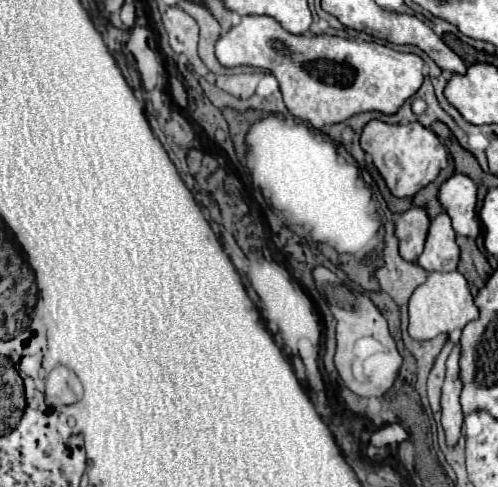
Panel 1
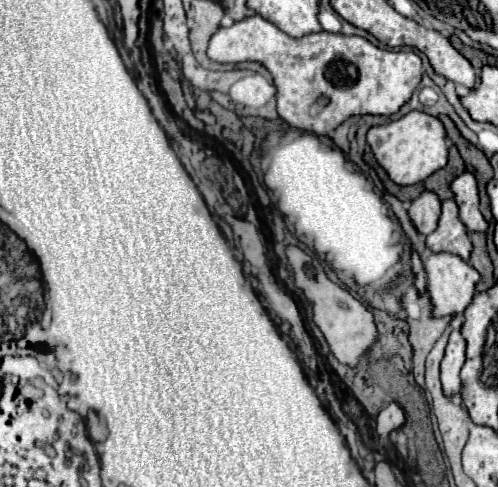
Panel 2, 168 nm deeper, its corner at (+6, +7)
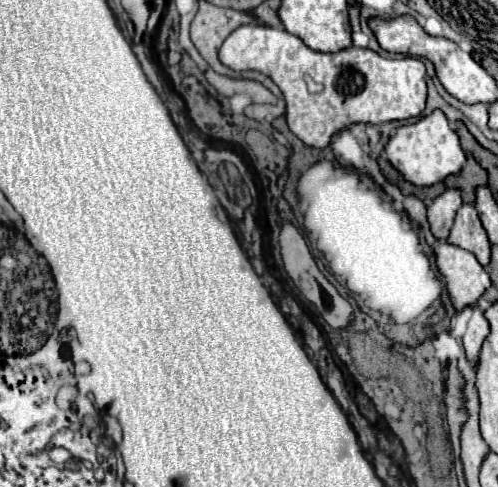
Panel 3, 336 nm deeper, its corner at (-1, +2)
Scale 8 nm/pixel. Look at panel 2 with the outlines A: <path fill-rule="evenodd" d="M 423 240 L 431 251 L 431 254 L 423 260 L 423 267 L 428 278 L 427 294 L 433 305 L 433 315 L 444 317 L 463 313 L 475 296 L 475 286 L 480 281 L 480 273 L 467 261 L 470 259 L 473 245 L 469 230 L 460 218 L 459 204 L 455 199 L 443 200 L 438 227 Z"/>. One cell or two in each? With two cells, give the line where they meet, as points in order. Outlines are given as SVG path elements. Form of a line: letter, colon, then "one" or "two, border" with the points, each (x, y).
A: two, border (431, 252), (455, 252), (466, 261)

